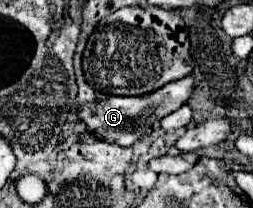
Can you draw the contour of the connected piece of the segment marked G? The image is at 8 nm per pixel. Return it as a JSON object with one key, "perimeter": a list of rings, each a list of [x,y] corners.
{"perimeter":[[[183,77],[183,79],[177,79],[173,83],[159,87],[159,91],[151,91],[151,95],[141,95],[141,97],[107,97],[107,95],[101,95],[97,99],[97,103],[89,103],[89,105],[79,107],[77,117],[85,123],[87,131],[91,135],[95,135],[97,139],[103,139],[111,145],[129,147],[135,141],[139,141],[143,135],[151,133],[153,125],[159,123],[165,115],[173,113],[183,103],[187,103],[191,93],[193,93],[193,77]]]}

